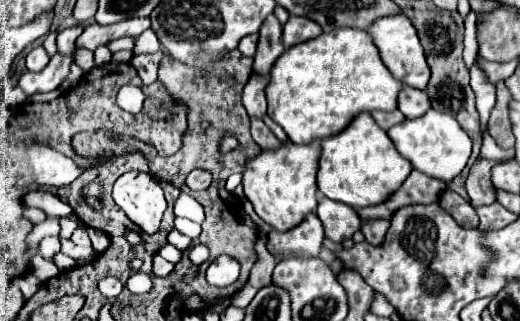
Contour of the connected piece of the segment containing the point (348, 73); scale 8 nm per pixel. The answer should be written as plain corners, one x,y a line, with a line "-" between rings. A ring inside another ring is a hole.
339,28
327,34
321,34
315,40
307,40
295,44
293,48
285,50
271,68
271,78
265,88
265,96
269,102
269,116
285,130
285,134
295,144
307,144
313,140
321,140
327,136
335,136
343,130
353,116
361,112
383,110
391,112
397,108
397,94
401,84
391,76
385,64
379,58
379,52
365,30
355,28

